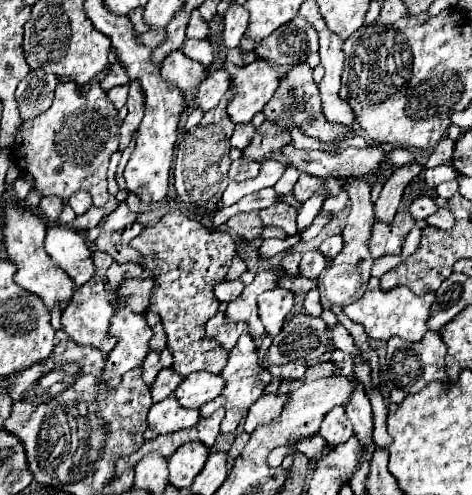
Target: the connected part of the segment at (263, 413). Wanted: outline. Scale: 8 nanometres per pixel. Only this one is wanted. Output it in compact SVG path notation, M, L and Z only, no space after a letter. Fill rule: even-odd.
M270 394L270 396L262 396L254 406L250 406L246 422L244 422L244 432L252 434L258 426L272 422L274 418L280 416L282 406L286 404L286 400L290 398L290 394Z

